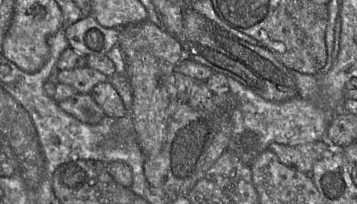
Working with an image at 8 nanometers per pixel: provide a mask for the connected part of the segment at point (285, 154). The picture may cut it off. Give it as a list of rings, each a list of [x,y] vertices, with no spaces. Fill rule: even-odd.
[[[326,140],[297,146],[272,143],[268,150],[273,152],[285,166],[311,175],[314,163],[333,149]]]

